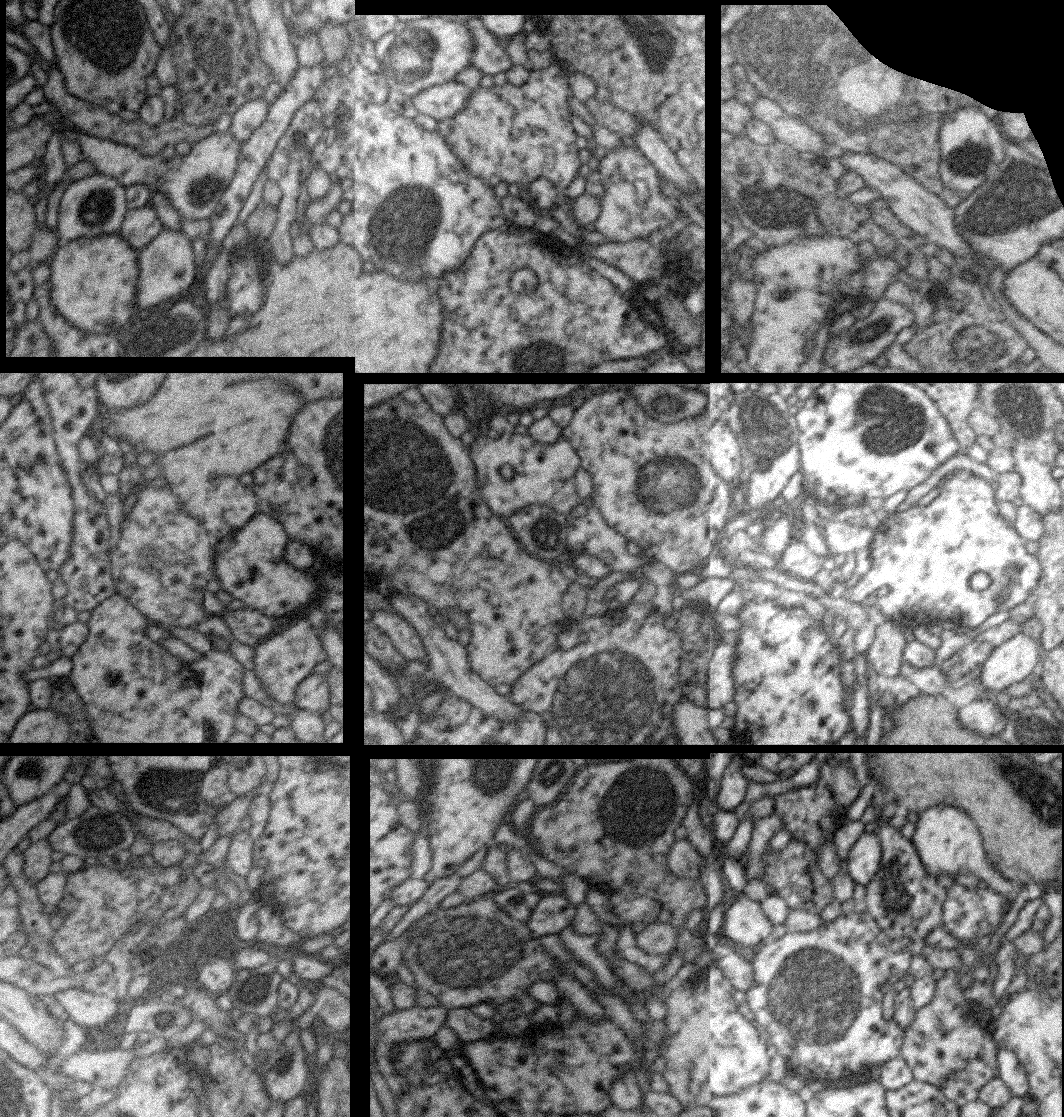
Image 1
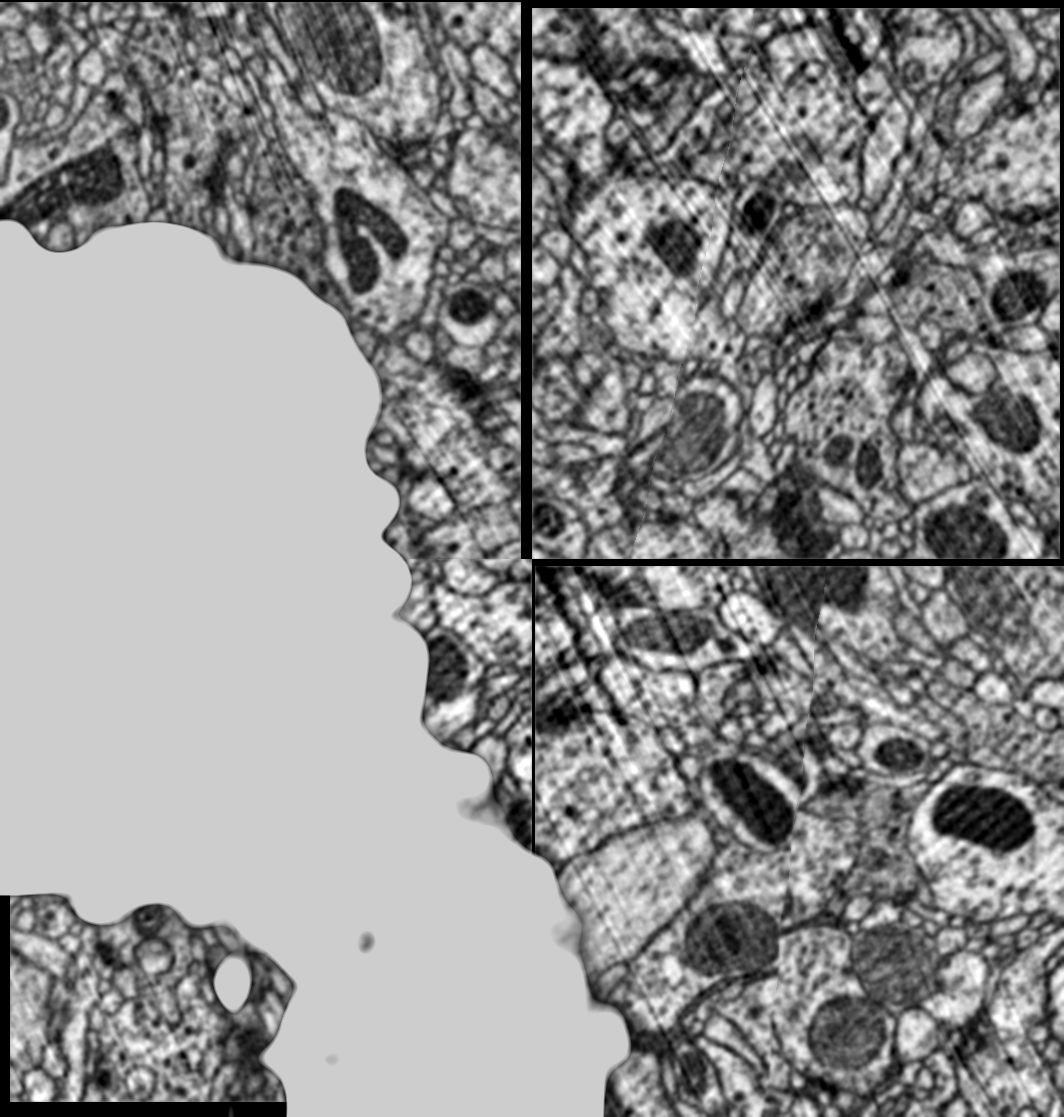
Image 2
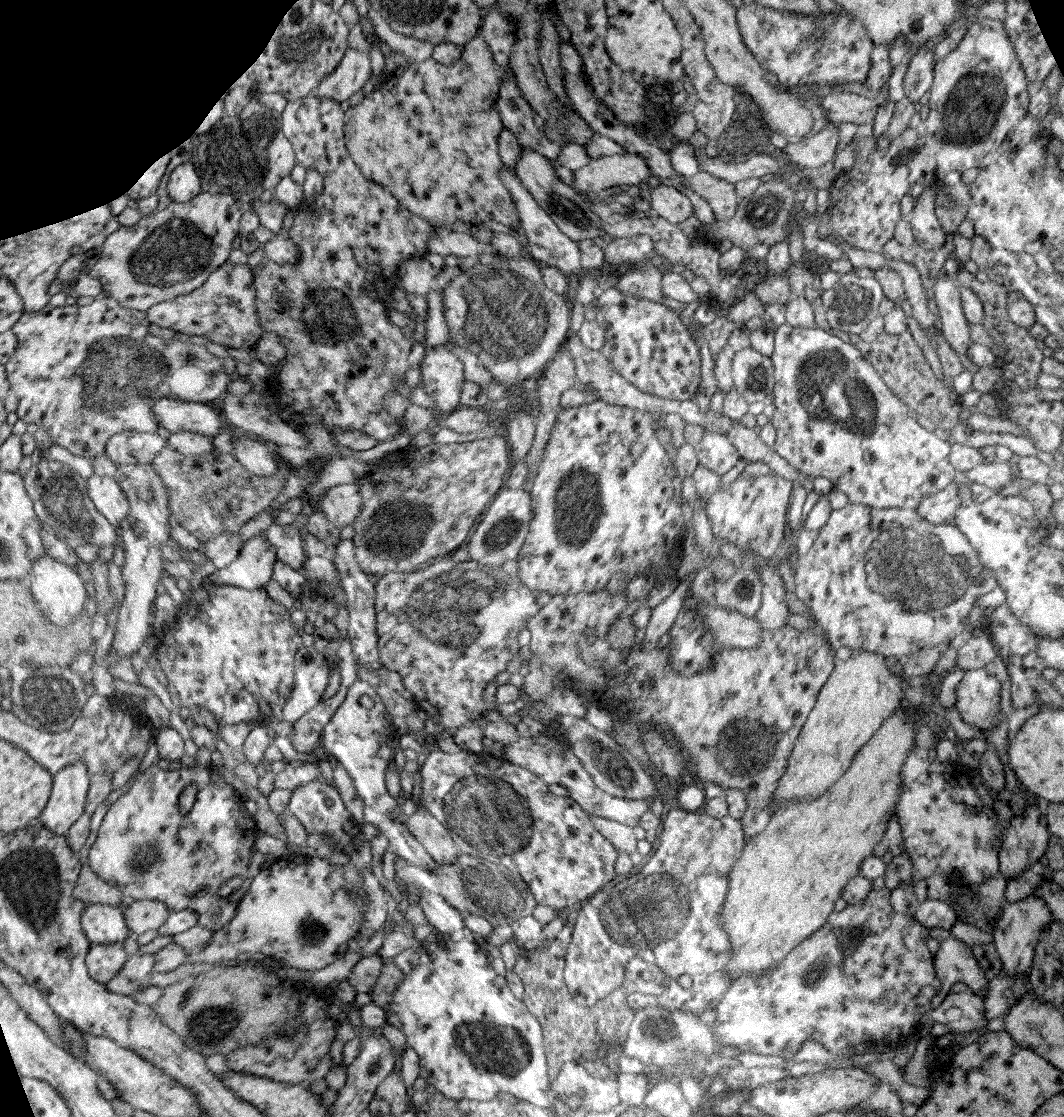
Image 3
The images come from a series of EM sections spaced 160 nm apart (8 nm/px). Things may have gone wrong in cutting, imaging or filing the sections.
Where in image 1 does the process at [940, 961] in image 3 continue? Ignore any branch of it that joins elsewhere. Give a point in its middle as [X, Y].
[276, 48]

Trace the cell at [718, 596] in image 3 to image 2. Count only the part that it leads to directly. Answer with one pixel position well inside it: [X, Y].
[495, 110]

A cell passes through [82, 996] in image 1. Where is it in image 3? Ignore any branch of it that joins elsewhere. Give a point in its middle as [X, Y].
[817, 149]

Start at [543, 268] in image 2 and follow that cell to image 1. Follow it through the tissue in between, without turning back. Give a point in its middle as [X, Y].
[312, 696]

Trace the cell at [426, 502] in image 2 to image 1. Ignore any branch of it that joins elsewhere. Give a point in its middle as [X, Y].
[216, 977]

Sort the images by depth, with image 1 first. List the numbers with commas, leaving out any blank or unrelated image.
1, 3, 2

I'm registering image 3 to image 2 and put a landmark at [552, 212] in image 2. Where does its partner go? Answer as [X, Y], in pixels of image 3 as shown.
[709, 511]

